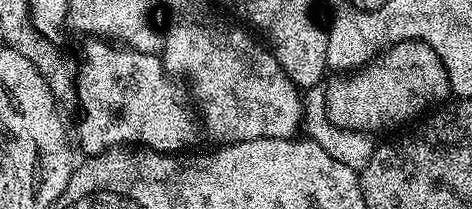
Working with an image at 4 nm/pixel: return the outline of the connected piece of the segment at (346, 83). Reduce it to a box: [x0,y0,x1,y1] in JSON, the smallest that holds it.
[324,40,450,133]

